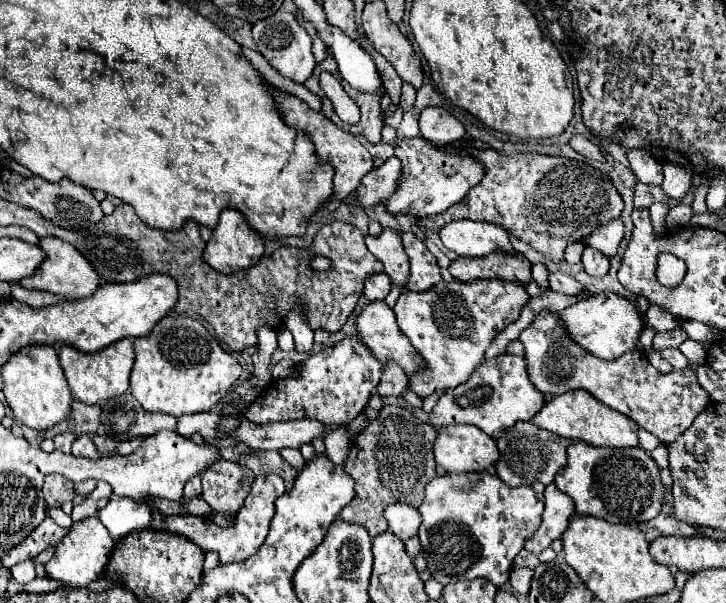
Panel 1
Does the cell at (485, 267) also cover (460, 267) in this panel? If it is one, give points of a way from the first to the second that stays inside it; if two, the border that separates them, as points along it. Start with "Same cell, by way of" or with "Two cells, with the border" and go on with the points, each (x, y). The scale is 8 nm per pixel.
Same cell, by way of (477, 262)

